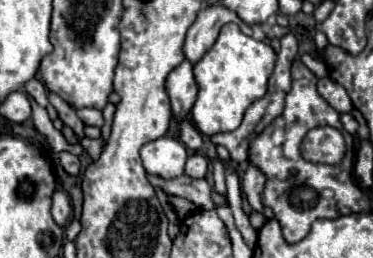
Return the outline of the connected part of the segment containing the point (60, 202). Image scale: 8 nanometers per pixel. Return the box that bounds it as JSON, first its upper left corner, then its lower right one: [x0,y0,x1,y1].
[52,191,72,227]

